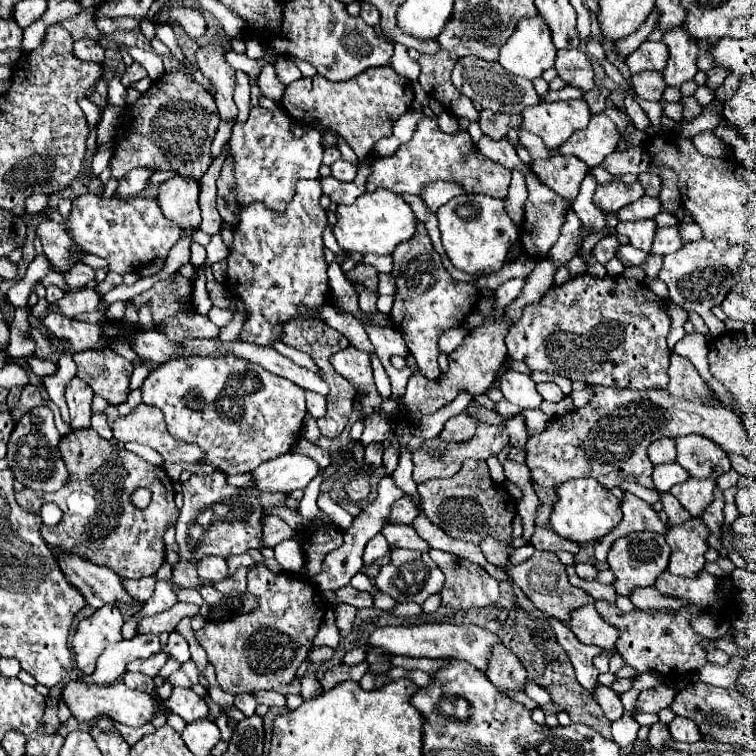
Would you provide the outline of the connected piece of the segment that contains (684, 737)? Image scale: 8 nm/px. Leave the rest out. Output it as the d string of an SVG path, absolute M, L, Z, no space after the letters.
M679 716L673 718L673 722L669 724L669 732L679 742L699 742L701 740L697 724L687 718L679 718Z

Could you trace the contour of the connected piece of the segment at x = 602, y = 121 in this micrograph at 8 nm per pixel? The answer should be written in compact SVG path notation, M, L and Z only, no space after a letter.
M605 114L591 116L587 128L575 132L571 140L561 146L561 154L571 154L583 160L589 168L599 166L609 154L617 150L621 134Z

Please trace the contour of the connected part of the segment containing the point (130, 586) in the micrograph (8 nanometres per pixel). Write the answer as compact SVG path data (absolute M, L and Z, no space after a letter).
M149 576L143 580L123 578L123 588L127 588L127 592L131 592L131 596L137 598L139 602L147 602L155 590L155 576Z

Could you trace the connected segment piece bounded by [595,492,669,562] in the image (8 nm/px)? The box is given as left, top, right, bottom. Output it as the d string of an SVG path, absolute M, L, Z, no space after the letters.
M623 492L621 510L623 510L623 520L621 520L619 528L611 530L607 536L603 536L595 544L595 558L597 558L597 562L605 562L607 560L609 546L611 546L611 542L615 538L621 538L621 536L627 536L627 534L639 532L639 530L651 530L651 532L661 532L661 534L665 534L669 530L667 524L663 524L659 520L659 516L653 510L653 506L643 502L641 498L637 498L631 492Z

